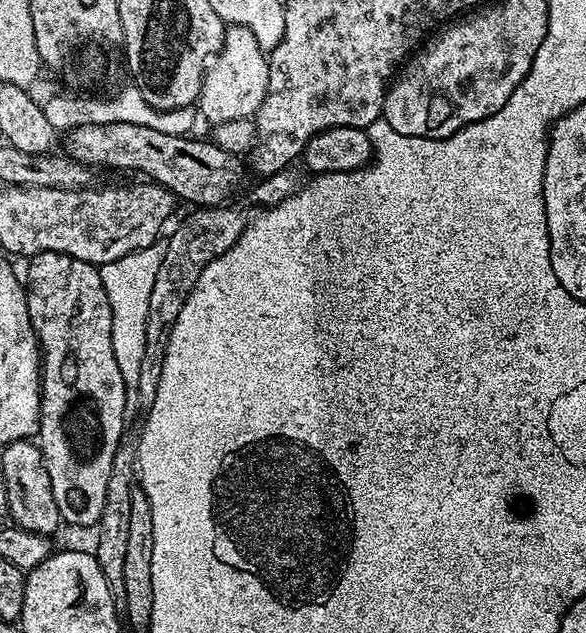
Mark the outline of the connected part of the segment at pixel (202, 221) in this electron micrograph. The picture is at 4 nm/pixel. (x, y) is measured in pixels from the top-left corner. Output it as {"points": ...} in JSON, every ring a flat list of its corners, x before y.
{"points":[[234,205,199,207,190,210,191,213,182,221,181,227,177,228,166,242,168,249,165,255,165,261,161,265,161,271,157,275,153,293,149,303,149,318,146,331,146,349,145,357,142,362,142,369,139,373,138,390,140,398,146,408,150,410,156,399,157,387,160,385,161,371,164,367,164,355,166,353,166,334,170,325,176,321,177,315,180,314,181,307,184,306,185,299,188,298,193,286,196,285,197,279,200,278,201,271,213,261,215,257,220,257,237,243,251,222,251,214,243,207,233,207]]}

